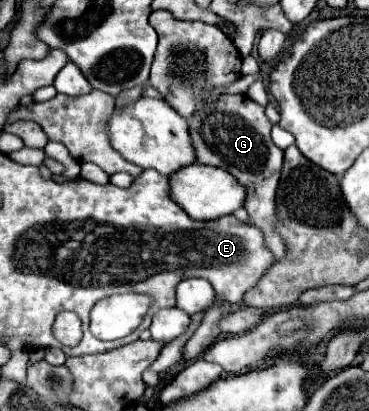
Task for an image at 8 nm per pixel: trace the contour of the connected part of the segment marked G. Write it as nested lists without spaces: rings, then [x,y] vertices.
[[[222,94],[216,102],[206,102],[198,106],[194,116],[188,118],[188,130],[196,152],[196,162],[218,166],[236,176],[240,184],[244,184],[248,192],[244,200],[248,224],[260,228],[264,232],[264,244],[268,244],[268,250],[276,258],[282,258],[286,250],[282,238],[274,232],[274,198],[284,154],[278,146],[274,146],[270,138],[270,128],[272,124],[266,118],[264,108],[244,94]]]

